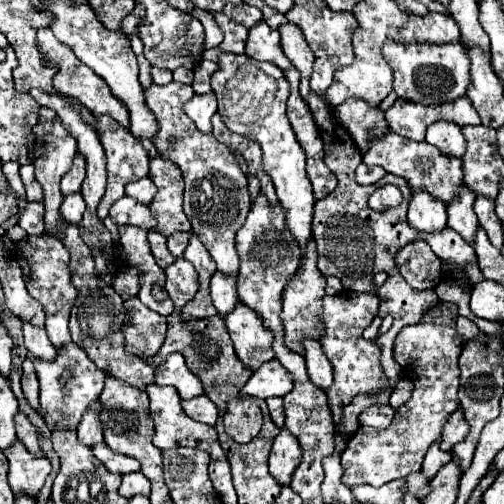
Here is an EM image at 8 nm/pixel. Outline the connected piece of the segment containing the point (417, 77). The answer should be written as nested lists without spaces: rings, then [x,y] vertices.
[[[386,41],[382,55],[392,67],[394,73],[394,91],[402,99],[418,101],[424,105],[440,105],[452,101],[454,97],[466,95],[466,85],[470,83],[470,59],[466,57],[460,41],[450,41],[444,45],[438,43],[400,43]]]

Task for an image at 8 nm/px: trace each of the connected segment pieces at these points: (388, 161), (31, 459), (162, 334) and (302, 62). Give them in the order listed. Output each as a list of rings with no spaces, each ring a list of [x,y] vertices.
[[[388,131],[382,137],[370,137],[370,147],[364,153],[366,165],[380,165],[392,175],[400,175],[408,181],[412,189],[426,189],[430,195],[438,197],[444,203],[450,203],[454,195],[458,195],[458,189],[462,187],[462,161],[458,157],[442,155],[438,149],[434,149],[428,143],[410,141],[394,131]]]
[[[22,441],[10,445],[4,455],[8,459],[8,483],[14,493],[36,497],[52,469],[50,461],[46,457],[32,455],[28,449],[24,449]]]
[[[138,297],[124,301],[124,349],[136,357],[152,357],[166,339],[166,317],[150,311]]]
[[[286,23],[282,25],[280,29],[280,35],[282,35],[282,49],[284,49],[284,55],[292,61],[294,67],[298,67],[298,71],[302,73],[302,79],[300,79],[300,93],[302,97],[306,99],[308,93],[310,93],[310,75],[312,75],[312,65],[314,65],[314,53],[310,51],[306,39],[304,39],[304,33],[298,25],[294,23]]]

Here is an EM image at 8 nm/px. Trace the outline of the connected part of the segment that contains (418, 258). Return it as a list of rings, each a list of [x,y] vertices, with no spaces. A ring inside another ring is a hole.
[[[422,239],[412,241],[398,249],[394,259],[400,275],[416,291],[436,289],[436,285],[442,281],[442,263],[434,255],[430,245]]]

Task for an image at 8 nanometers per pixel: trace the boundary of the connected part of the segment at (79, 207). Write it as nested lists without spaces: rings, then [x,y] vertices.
[[[70,193],[70,195],[64,197],[60,213],[62,213],[62,217],[66,217],[68,223],[78,225],[84,211],[86,211],[86,205],[84,205],[84,199],[82,199],[80,193]]]

